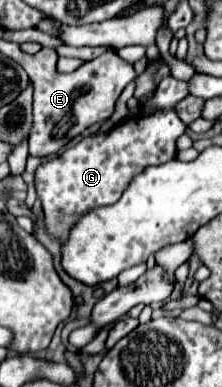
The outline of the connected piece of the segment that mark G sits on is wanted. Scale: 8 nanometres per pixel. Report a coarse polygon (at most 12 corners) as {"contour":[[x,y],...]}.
{"contour":[[165,76],[131,116],[41,162],[35,190],[63,244],[147,166],[175,160],[189,82]]}

